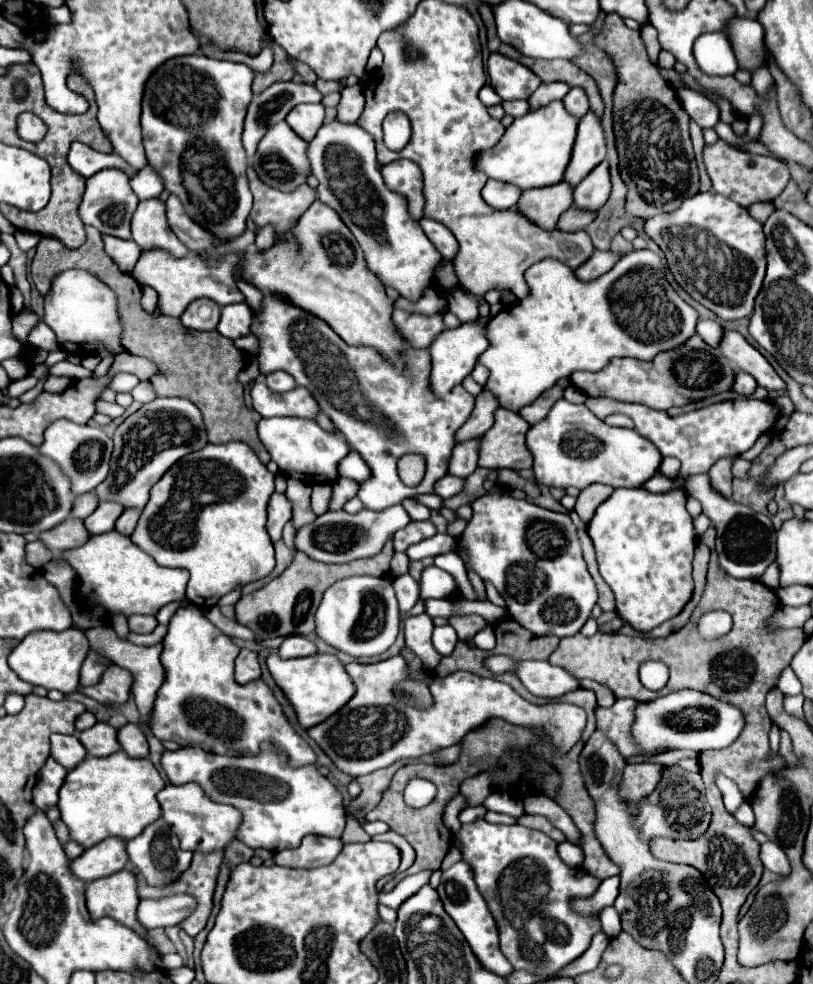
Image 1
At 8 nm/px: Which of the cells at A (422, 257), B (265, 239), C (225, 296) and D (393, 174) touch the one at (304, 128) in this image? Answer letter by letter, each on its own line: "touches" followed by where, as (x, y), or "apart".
A: touches (315, 134)
B: apart
C: apart
D: apart

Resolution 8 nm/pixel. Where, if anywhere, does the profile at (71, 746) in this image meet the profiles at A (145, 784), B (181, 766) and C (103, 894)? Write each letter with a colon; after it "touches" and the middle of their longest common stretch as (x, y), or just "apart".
A: touches (77, 764)
B: apart
C: apart

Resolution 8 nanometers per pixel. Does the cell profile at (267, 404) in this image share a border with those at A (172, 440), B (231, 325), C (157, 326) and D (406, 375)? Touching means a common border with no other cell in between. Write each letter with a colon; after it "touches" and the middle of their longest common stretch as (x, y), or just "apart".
A: apart
B: apart
C: touches (258, 412)
D: touches (312, 394)

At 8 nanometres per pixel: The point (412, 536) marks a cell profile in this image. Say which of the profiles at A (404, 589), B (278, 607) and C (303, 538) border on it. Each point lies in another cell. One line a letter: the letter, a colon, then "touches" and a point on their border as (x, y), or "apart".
A: apart
B: touches (392, 546)
C: touches (400, 529)

